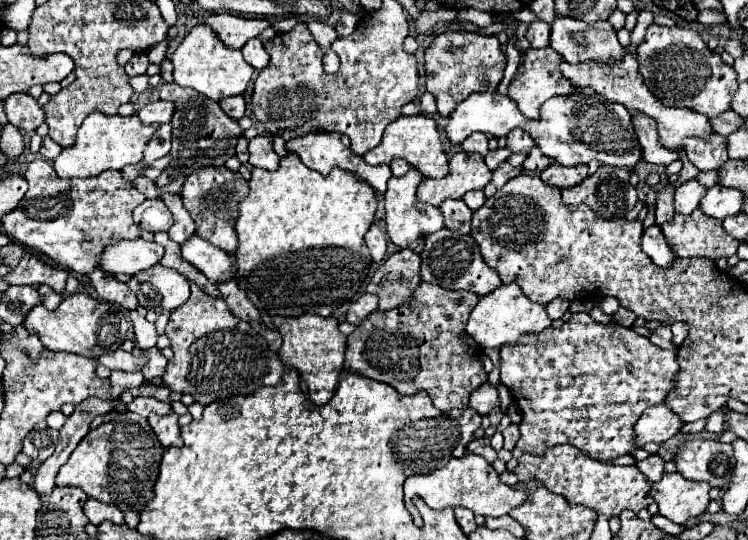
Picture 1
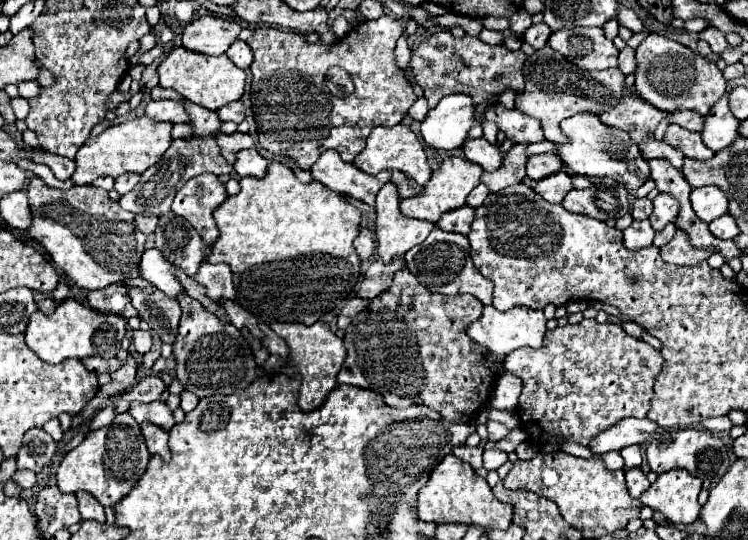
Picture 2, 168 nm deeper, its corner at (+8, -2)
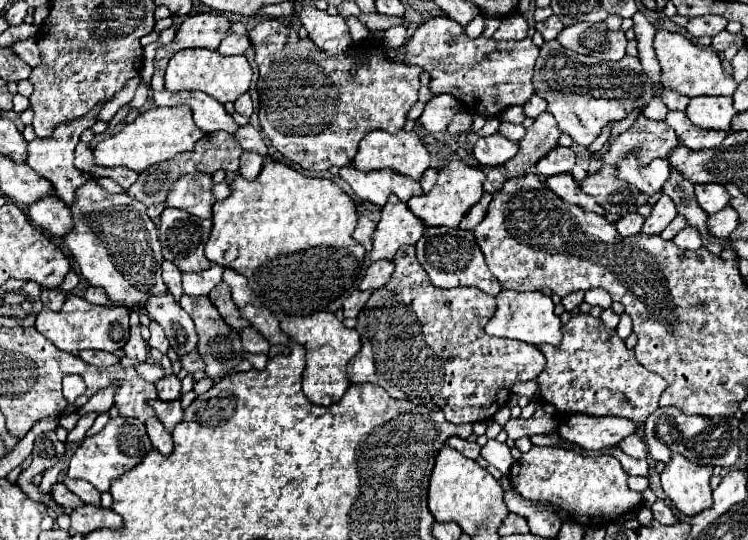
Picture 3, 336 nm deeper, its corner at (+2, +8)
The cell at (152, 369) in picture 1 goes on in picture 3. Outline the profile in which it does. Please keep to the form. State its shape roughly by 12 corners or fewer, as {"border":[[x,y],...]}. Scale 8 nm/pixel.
{"border":[[164,376],[156,384],[160,400],[180,398],[180,380]]}

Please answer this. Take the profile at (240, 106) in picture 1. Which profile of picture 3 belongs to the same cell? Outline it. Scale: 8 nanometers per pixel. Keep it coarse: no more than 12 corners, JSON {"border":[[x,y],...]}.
{"border":[[242,94],[234,108],[238,114],[252,116],[250,94]]}

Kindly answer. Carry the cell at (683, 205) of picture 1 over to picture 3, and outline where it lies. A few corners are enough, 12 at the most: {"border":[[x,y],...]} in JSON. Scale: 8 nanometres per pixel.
{"border":[[660,196],[642,232],[660,234],[676,218],[670,196]]}

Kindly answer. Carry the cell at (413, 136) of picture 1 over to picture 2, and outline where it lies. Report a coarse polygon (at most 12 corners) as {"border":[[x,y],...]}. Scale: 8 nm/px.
{"border":[[404,124],[374,128],[354,166],[400,170],[418,186],[432,174],[420,140]]}

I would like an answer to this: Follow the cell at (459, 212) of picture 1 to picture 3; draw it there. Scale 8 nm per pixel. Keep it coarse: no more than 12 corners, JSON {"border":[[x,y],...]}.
{"border":[[488,192],[468,210],[460,228],[472,230],[492,200]]}

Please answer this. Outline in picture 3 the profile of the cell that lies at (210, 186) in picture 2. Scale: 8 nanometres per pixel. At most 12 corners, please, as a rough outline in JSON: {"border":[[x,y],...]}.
{"border":[[196,172],[172,184],[166,204],[212,218],[212,174]]}

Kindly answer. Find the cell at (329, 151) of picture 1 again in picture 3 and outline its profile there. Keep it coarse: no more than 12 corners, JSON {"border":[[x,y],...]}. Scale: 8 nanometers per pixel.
{"border":[[352,162],[340,178],[358,198],[384,206],[422,194],[420,182],[392,170],[362,172]]}

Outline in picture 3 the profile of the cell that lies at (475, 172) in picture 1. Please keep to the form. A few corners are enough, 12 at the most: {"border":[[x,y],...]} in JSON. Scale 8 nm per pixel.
{"border":[[450,160],[408,208],[426,226],[458,226],[484,194],[486,172]]}

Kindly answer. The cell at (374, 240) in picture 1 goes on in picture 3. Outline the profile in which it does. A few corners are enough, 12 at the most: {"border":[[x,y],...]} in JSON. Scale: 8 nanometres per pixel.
{"border":[[360,218],[352,236],[366,248],[372,250],[372,220]]}

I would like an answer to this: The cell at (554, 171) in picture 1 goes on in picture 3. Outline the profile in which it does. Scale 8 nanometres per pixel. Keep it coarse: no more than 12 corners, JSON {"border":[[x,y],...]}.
{"border":[[572,174],[548,176],[546,184],[562,200],[604,214]]}

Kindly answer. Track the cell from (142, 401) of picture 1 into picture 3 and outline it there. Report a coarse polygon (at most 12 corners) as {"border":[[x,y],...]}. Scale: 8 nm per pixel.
{"border":[[156,398],[150,406],[168,432],[182,422],[180,400],[164,402]]}

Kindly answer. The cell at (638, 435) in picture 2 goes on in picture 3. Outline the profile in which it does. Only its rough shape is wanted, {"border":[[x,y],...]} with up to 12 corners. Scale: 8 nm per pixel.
{"border":[[570,416],[560,436],[588,450],[616,446],[634,420]]}

